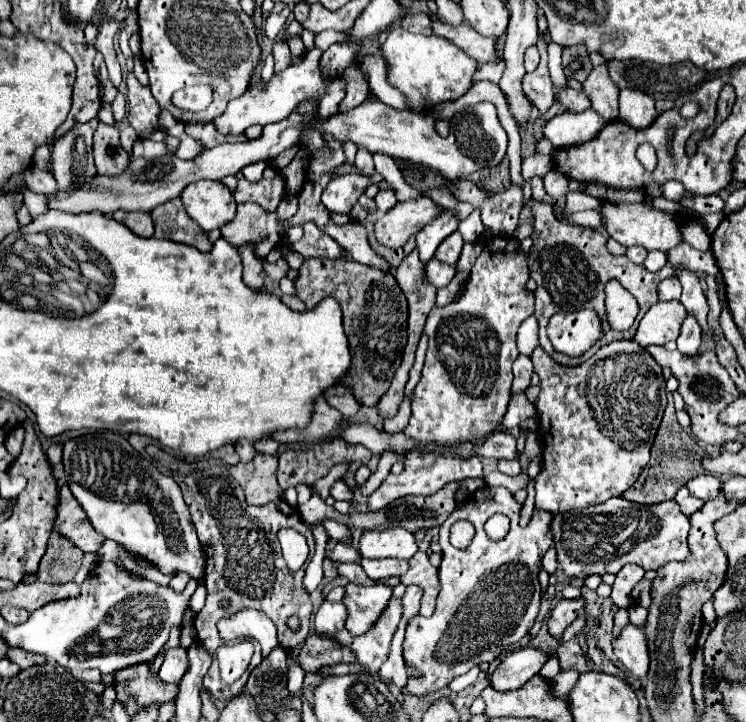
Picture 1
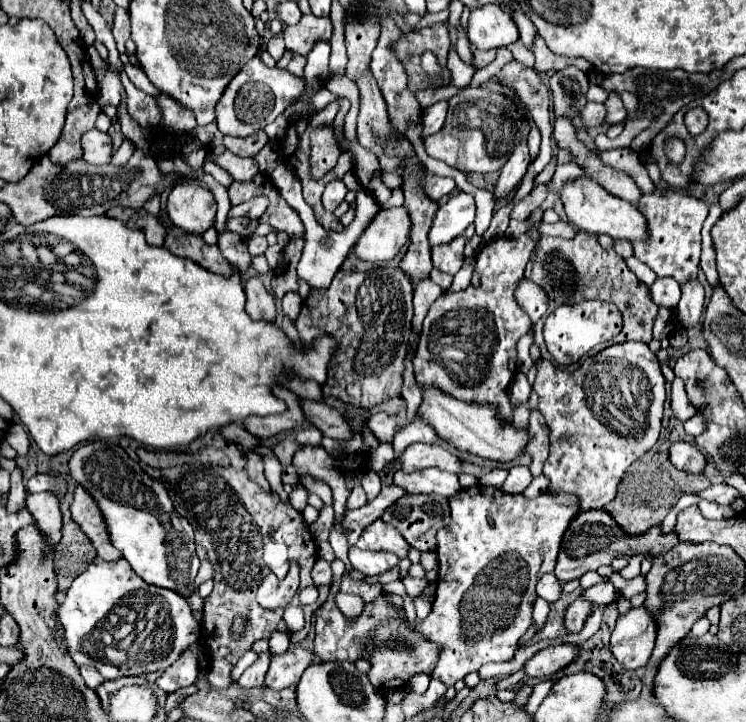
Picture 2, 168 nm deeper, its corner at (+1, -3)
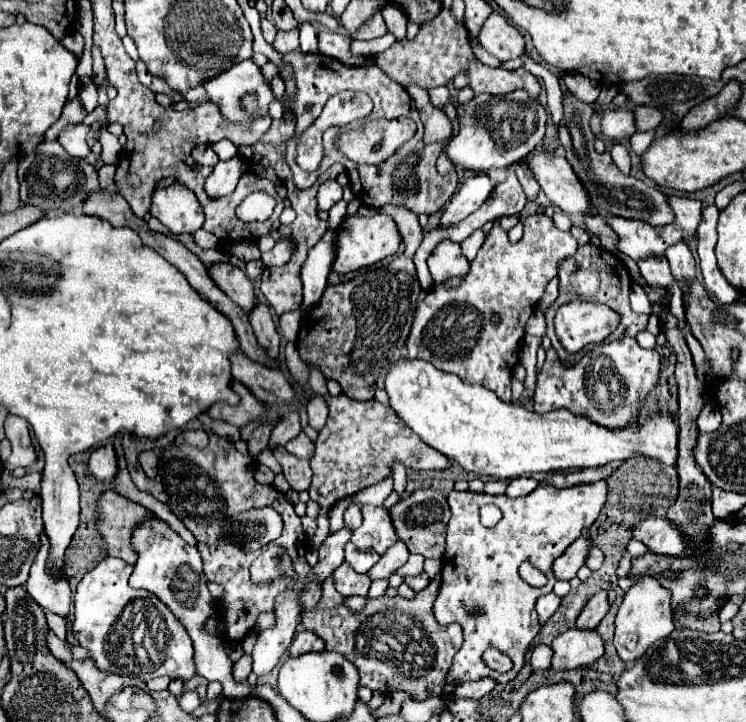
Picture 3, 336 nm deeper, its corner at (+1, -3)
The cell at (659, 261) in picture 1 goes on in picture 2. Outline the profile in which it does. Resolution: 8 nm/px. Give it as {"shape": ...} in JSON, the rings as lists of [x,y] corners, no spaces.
{"shape":[[[629,257],[627,259],[627,267],[639,277],[639,281],[643,281],[645,285],[651,285],[653,283],[653,279],[657,277],[657,275],[653,275],[653,271],[645,265],[645,263],[641,263],[639,259],[635,259],[635,257]]]}

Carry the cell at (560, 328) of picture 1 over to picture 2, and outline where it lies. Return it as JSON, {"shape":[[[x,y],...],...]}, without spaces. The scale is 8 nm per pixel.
{"shape":[[[583,301],[557,307],[545,321],[543,336],[553,360],[559,365],[571,365],[595,345],[611,341],[621,331],[621,327],[621,313],[615,305],[603,301]]]}

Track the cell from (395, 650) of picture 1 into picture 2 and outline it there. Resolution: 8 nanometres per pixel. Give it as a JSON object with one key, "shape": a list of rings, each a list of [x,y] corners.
{"shape":[[[420,593],[420,595],[414,601],[417,619],[425,619],[429,615],[432,606],[432,600],[430,597]]]}

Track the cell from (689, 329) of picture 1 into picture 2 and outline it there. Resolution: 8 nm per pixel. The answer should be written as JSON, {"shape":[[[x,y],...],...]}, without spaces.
{"shape":[[[693,279],[693,283],[681,283],[681,301],[677,305],[677,313],[683,327],[689,329],[699,323],[703,315],[703,299],[705,291],[697,279]]]}

